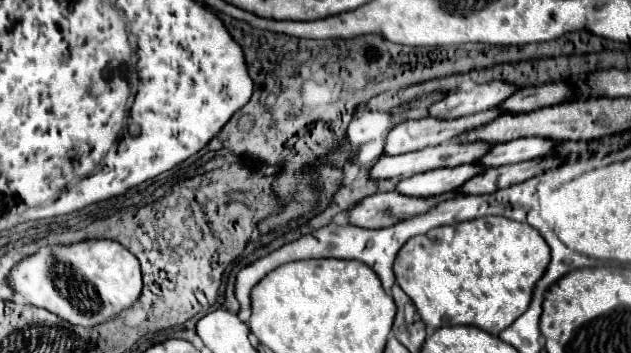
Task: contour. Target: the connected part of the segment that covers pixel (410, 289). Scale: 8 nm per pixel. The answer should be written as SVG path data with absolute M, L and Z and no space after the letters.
M483 216L461 224L437 226L427 234L409 238L409 242L405 242L395 258L393 274L397 278L397 284L413 300L421 320L429 328L435 330L441 326L469 324L497 336L527 310L533 286L543 276L547 264L549 246L533 226L505 220L503 216Z

